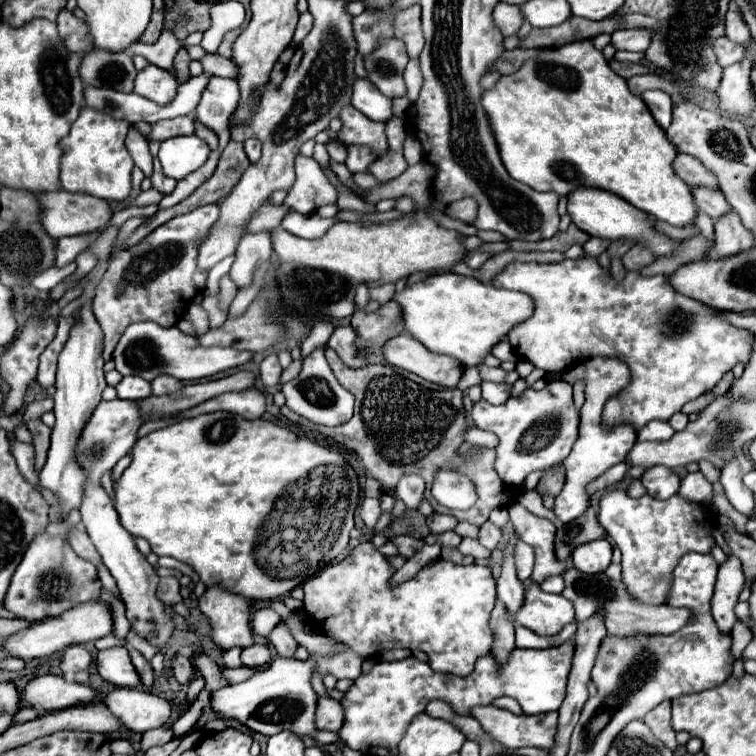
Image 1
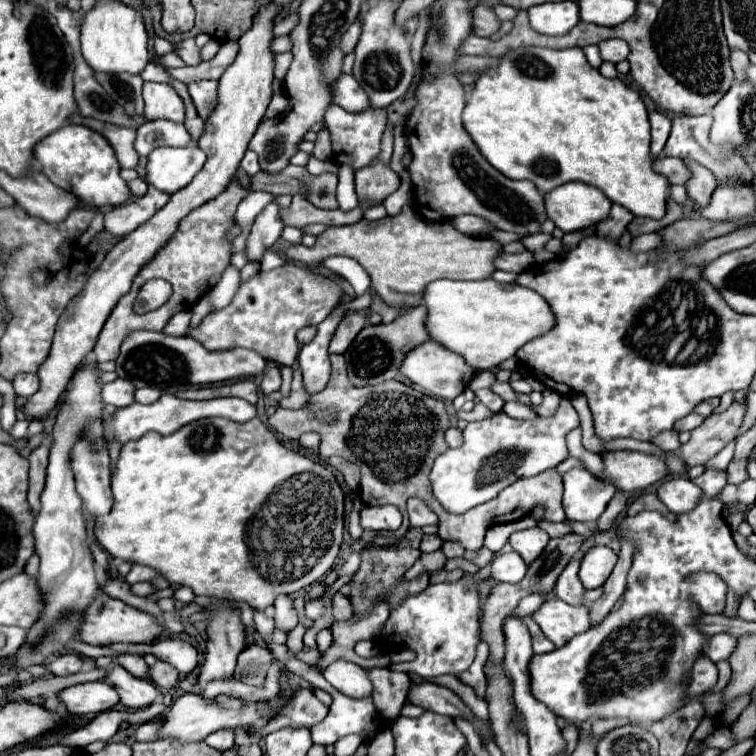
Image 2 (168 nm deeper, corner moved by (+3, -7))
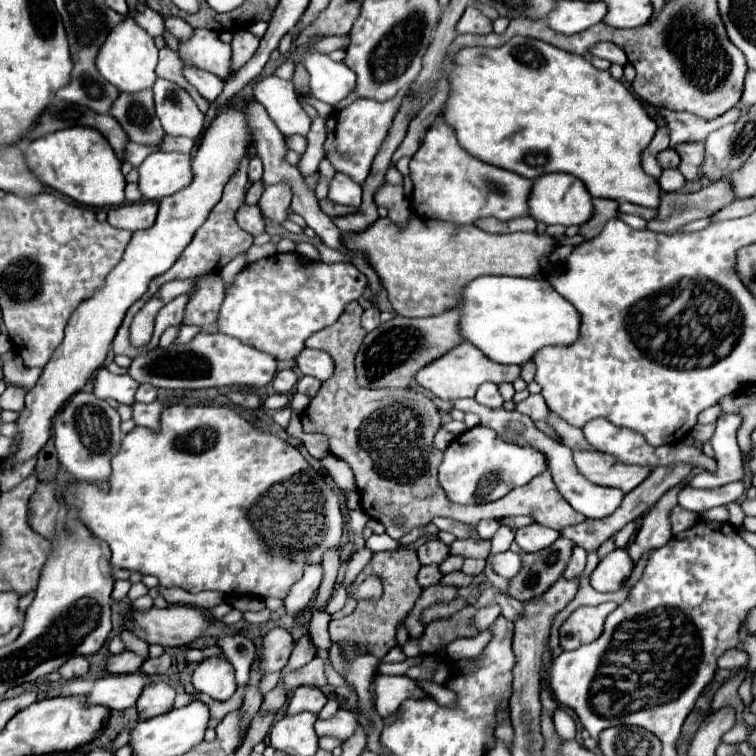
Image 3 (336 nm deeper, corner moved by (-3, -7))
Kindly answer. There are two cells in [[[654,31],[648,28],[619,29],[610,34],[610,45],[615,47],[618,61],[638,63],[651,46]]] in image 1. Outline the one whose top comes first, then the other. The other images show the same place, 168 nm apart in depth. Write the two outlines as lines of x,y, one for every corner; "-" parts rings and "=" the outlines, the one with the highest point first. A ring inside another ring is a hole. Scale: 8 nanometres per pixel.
648,28
619,29
610,34
610,45
615,50
644,52
651,46
654,31
=
616,50
614,58
618,61
638,63
644,58
644,52

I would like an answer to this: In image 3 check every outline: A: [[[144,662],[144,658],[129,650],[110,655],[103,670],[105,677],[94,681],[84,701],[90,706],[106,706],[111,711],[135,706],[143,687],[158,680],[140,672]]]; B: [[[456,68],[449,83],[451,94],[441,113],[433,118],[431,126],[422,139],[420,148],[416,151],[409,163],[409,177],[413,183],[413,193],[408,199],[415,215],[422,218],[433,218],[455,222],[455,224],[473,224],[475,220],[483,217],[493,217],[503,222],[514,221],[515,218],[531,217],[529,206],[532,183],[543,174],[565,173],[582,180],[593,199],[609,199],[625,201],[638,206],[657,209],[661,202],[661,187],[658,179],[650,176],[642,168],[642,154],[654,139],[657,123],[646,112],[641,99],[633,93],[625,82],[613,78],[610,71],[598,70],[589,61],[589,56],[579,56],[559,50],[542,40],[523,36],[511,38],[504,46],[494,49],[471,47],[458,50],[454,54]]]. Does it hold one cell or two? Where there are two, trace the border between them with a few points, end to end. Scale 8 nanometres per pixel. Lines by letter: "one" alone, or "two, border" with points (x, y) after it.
A: two, border (139, 672), (122, 673), (105, 675)
B: two, border (442, 112), (457, 141), (470, 153), (532, 181)

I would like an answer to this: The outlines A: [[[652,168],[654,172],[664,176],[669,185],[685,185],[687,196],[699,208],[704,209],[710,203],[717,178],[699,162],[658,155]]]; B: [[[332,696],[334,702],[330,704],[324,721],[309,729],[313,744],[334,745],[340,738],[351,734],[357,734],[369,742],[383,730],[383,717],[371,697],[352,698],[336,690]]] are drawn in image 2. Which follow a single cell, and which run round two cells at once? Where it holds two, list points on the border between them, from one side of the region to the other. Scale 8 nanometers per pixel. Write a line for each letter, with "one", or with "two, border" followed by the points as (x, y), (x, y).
A: two, border (684, 160), (683, 163), (690, 172), (685, 184)
B: one

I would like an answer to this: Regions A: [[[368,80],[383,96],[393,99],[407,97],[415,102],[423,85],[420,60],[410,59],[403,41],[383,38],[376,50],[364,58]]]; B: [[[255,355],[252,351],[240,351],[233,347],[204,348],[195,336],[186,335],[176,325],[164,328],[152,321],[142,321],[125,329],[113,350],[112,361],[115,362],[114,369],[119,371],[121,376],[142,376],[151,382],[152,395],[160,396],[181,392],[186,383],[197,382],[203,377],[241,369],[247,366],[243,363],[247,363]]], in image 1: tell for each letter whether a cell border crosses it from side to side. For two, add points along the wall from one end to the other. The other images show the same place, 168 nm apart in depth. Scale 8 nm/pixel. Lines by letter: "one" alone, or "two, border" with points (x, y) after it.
A: two, border (410, 59), (403, 70), (406, 96)
B: two, border (150, 381), (159, 374), (170, 374), (186, 382)

